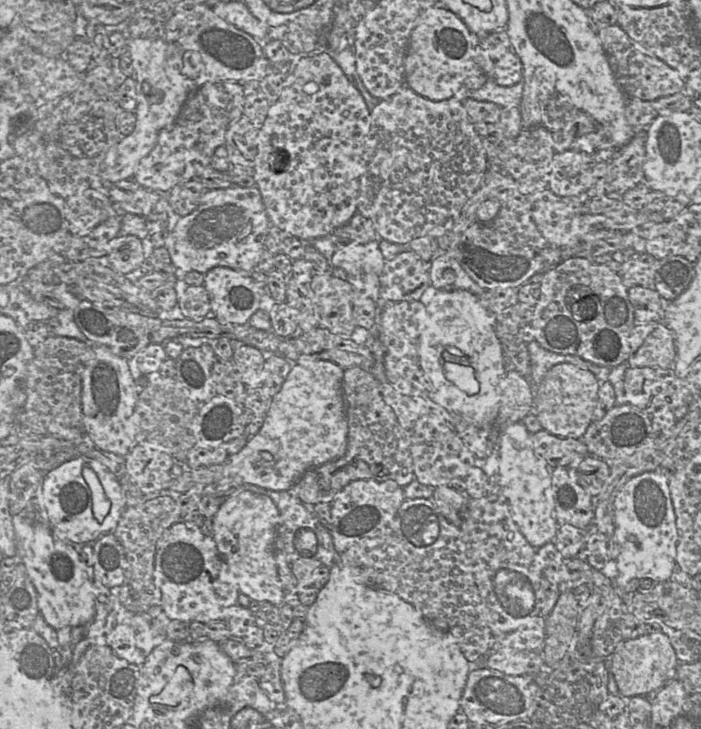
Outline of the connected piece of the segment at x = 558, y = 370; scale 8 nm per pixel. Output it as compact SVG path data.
M574 364L553 366L538 387L534 399L535 415L543 430L560 438L582 439L591 423L596 421L600 384L591 371Z

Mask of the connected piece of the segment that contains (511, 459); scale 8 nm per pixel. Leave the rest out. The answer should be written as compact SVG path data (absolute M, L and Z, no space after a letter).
M523 422L509 425L500 436L497 474L501 478L501 485L504 486L504 495L506 496L506 503L497 503L507 505L512 519L516 522L527 541L533 547L543 546L552 542L558 530L558 524L554 516L552 470L536 453L532 434L527 430Z

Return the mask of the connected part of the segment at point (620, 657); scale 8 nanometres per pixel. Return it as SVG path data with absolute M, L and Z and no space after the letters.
M658 632L620 642L611 654L610 673L614 675L622 696L649 696L676 677L678 663L669 636Z

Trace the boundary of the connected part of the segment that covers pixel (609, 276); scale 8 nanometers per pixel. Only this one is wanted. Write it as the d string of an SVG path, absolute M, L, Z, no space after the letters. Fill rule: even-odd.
M571 257L544 273L540 297L530 322L534 340L543 348L562 355L579 356L599 366L616 367L627 363L630 355L630 335L635 326L633 307L628 299L628 288L621 277L594 259Z

